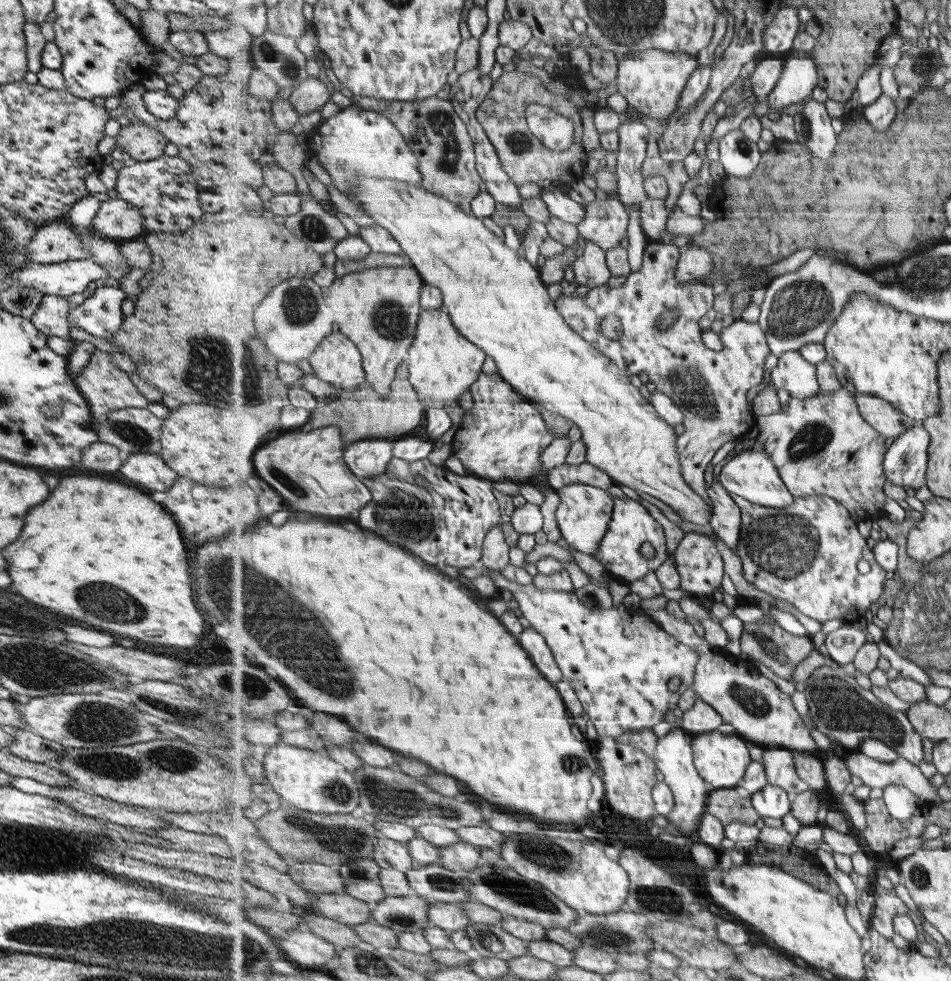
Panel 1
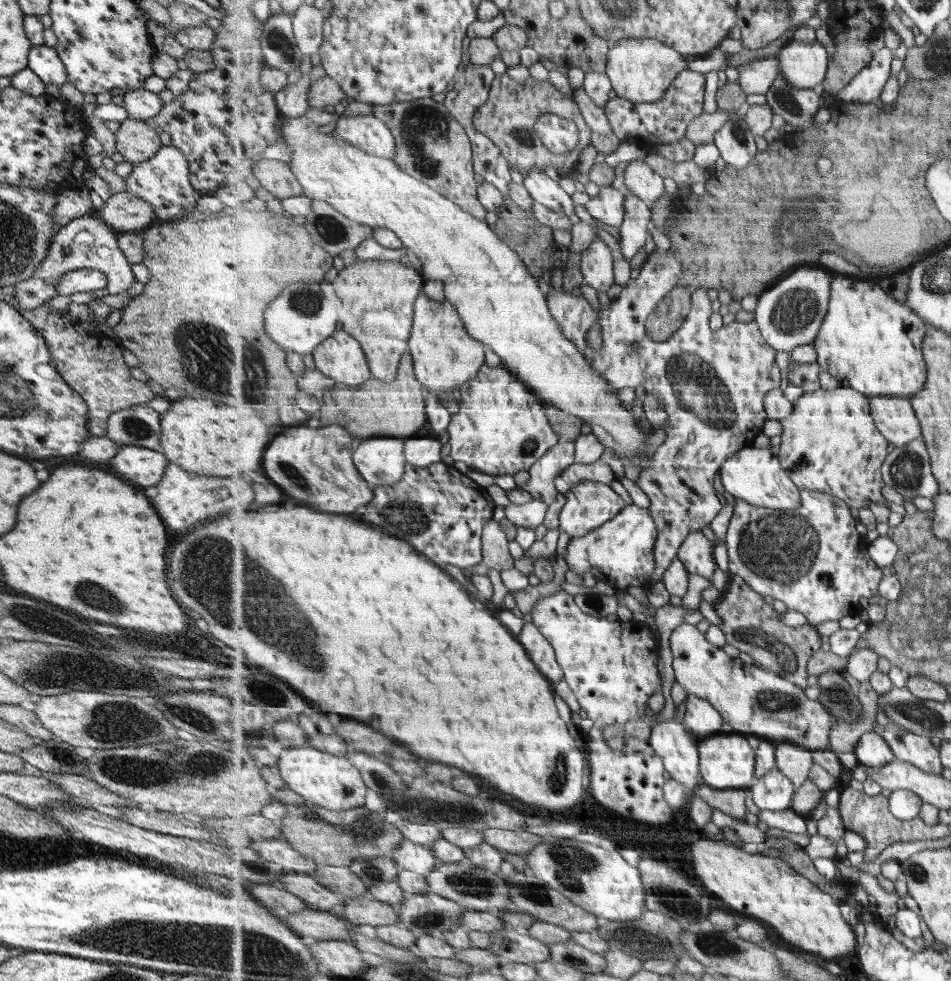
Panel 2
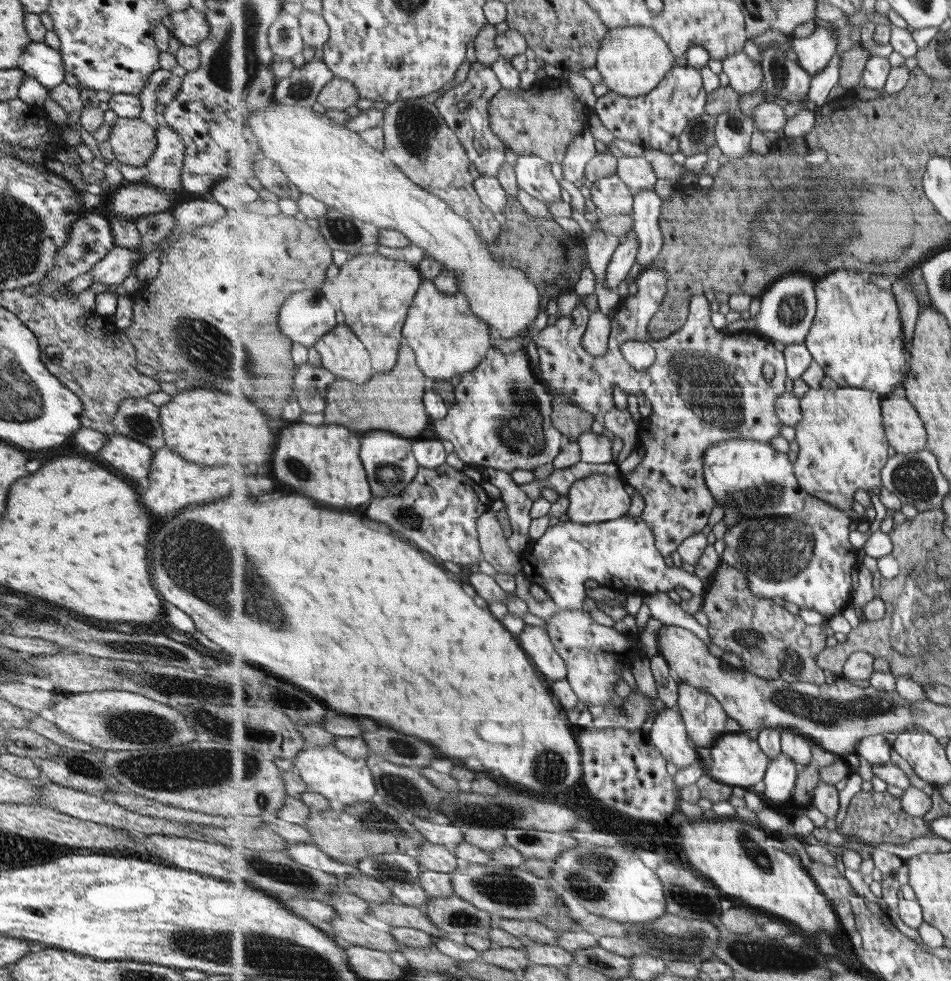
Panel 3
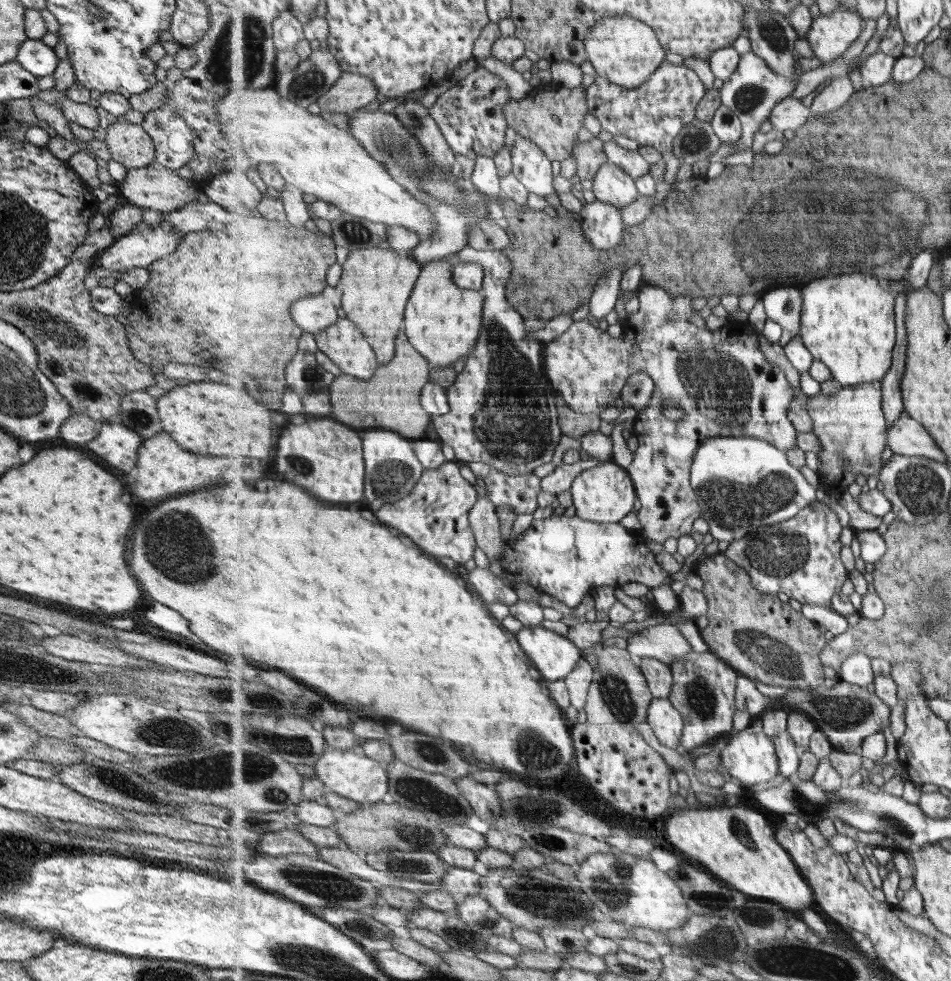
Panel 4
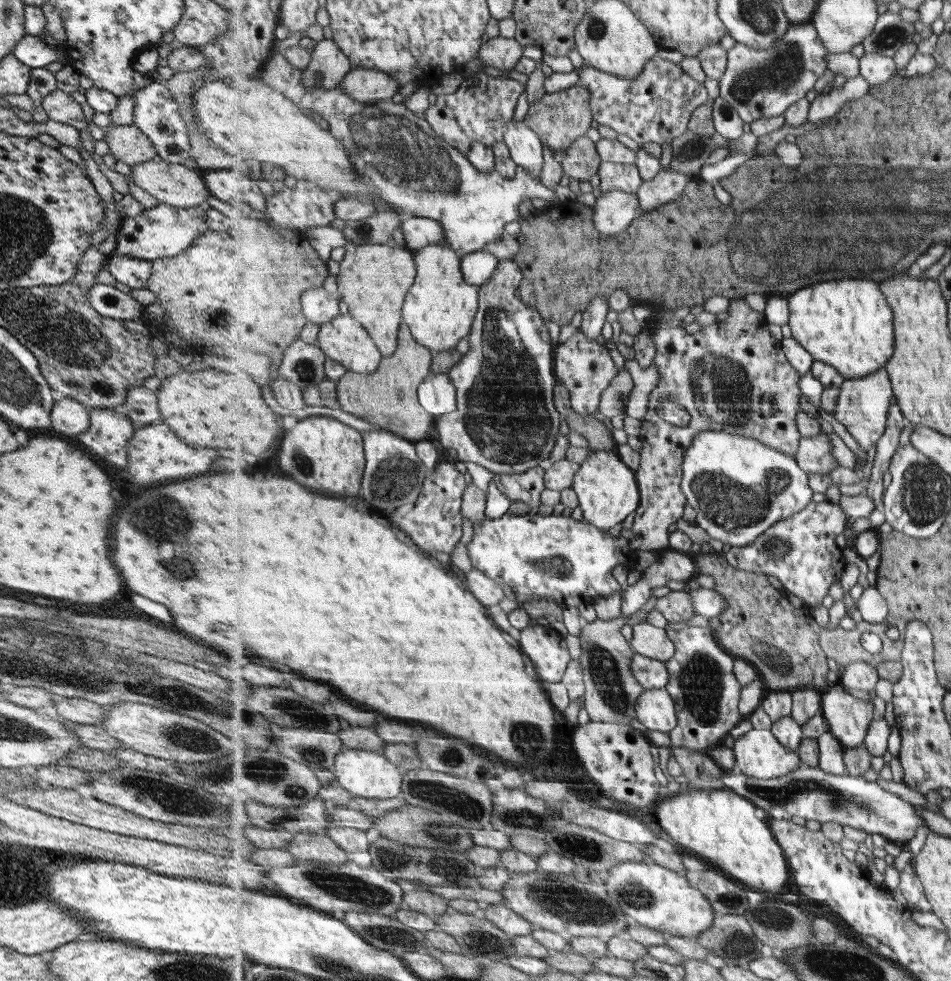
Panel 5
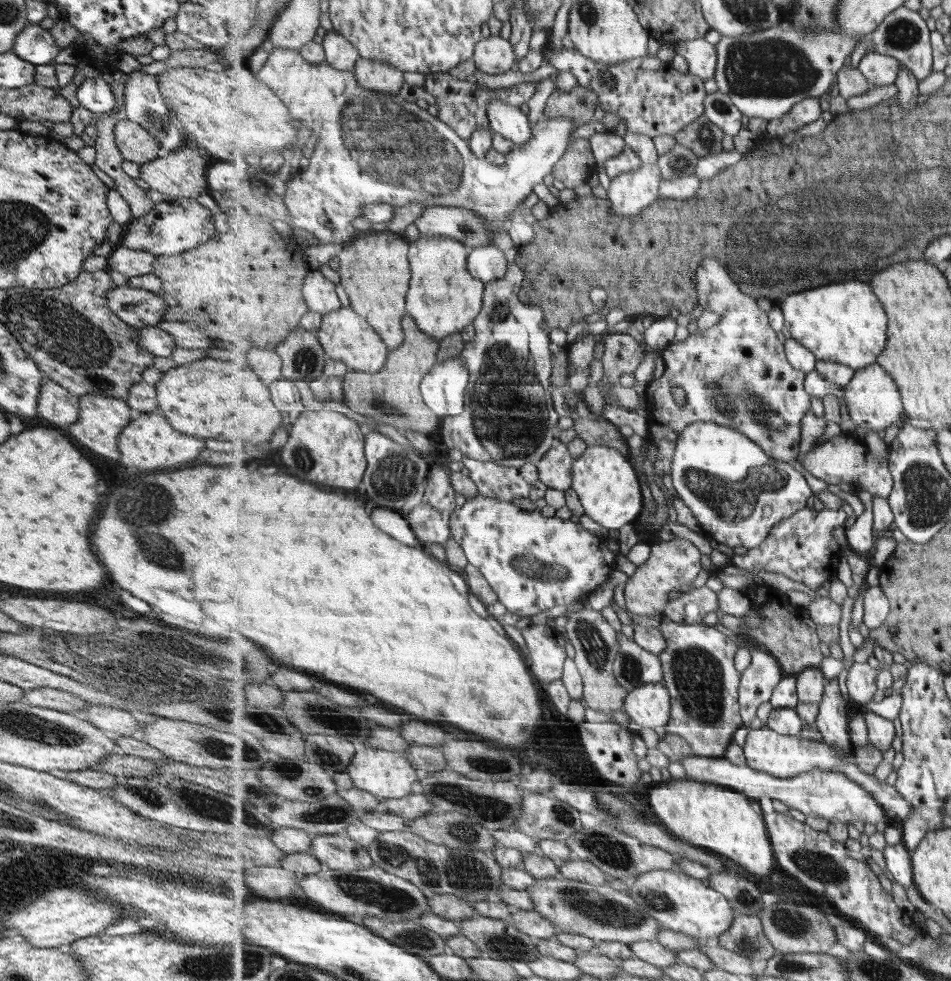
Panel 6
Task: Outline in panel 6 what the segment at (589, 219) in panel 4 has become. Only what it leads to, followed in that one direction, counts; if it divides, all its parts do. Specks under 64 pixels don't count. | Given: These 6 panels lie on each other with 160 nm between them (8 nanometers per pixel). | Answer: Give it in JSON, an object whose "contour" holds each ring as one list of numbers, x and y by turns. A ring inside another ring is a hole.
{"contour":[[642,163,636,171,611,180,608,196,611,212,633,217,660,200,660,186,667,184,657,163]]}

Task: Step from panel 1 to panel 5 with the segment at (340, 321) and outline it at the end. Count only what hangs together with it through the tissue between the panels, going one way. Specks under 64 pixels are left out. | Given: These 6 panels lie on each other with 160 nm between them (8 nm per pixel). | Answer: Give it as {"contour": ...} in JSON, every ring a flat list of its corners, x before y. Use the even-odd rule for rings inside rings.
{"contour":[[393,243,349,246,347,256,341,262,339,292,349,304,351,314,363,322,384,357,392,356,398,351,403,302,417,276,415,253]]}

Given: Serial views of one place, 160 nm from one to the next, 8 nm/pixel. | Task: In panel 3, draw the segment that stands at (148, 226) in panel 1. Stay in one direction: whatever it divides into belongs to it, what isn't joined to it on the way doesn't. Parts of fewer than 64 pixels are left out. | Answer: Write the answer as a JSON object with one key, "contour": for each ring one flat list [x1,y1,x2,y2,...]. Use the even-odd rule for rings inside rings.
{"contour":[[159,122,155,131,156,145,152,155,143,167,146,174,141,181,156,189,173,193,175,203,179,202,178,192,181,192,180,172,183,167,184,142,170,127]]}

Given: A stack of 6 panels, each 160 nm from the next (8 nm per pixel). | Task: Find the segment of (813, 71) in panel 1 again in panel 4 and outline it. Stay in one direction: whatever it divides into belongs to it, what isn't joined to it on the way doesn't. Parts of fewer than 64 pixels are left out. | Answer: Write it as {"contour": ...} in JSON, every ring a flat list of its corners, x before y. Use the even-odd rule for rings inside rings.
{"contour":[[840,4,831,14,815,17,805,38,816,58,831,63,861,36,863,20,857,9]]}

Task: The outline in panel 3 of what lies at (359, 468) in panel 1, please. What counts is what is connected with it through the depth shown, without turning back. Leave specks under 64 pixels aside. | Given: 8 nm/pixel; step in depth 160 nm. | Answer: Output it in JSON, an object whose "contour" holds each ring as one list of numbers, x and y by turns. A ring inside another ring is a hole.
{"contour":[[369,432,367,436,361,436,361,460,365,462,369,482,373,488,373,500,375,498,395,496,401,494,416,478,420,470,419,463,414,454,414,440,391,432]]}

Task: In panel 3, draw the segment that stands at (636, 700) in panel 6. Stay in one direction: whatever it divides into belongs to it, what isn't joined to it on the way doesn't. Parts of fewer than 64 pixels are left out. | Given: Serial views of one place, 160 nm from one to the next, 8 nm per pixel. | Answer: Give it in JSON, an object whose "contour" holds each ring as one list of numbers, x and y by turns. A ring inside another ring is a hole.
{"contour":[[669,707,658,711,648,735,668,762,677,768,687,767,698,760,695,746,689,744,690,736,680,711]]}

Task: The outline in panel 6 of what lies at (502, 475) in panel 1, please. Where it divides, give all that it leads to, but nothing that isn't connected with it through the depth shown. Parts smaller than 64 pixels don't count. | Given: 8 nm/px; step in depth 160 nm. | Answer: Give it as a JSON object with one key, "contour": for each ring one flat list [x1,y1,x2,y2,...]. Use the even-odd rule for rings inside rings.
{"contour":[[510,263,507,274,486,283,484,308,478,314,472,341,466,344,461,354,470,370,469,387,465,390,465,412,455,417,443,418,442,440,449,448,458,448,467,458,479,462,497,462,507,468,521,468,525,464,538,465,549,452,559,414,553,408,551,398,551,370,553,370,552,348,549,341,551,328,546,325,540,309,530,309,519,300,519,290,525,272,515,263]]}

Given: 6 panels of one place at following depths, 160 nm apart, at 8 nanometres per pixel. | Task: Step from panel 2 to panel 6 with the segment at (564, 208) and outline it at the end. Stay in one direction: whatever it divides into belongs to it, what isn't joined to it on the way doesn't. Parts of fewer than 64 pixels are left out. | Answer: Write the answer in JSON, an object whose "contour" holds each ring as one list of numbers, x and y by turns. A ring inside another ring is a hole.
{"contour":[[491,99,488,117,495,133,512,140,515,145,525,144,533,136,532,123,518,106,501,99]]}

